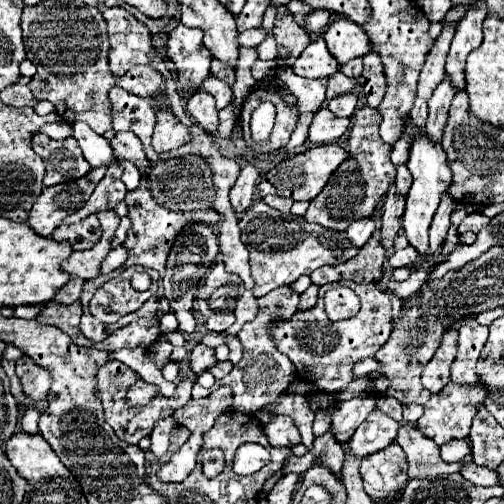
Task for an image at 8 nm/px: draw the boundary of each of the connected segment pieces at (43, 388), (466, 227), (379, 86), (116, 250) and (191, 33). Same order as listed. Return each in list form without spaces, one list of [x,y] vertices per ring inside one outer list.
[[[23,355],[17,359],[17,375],[23,383],[25,395],[29,395],[31,399],[47,397],[53,375],[49,375],[49,371],[45,367],[37,367],[37,363],[33,363],[33,359]]]
[[[469,213],[461,223],[459,223],[459,233],[463,235],[463,233],[467,233],[467,231],[473,231],[473,233],[479,233],[487,223],[489,223],[491,219],[487,217],[487,215],[483,215],[483,213]]]
[[[371,49],[369,55],[363,57],[363,73],[359,75],[359,83],[365,91],[365,97],[367,97],[367,105],[369,107],[377,107],[381,101],[383,101],[383,95],[385,95],[385,71],[383,71],[383,63],[381,63],[381,57]]]
[[[117,245],[117,247],[113,247],[111,251],[109,251],[109,255],[105,257],[105,261],[103,261],[103,265],[101,265],[101,273],[111,273],[111,271],[115,271],[117,267],[121,267],[123,263],[125,263],[125,259],[129,257],[129,253],[125,251],[125,245]]]
[[[179,23],[169,33],[167,51],[179,73],[183,97],[189,99],[191,93],[209,75],[211,55],[209,55],[209,51],[205,51],[205,45],[201,43],[201,31]]]

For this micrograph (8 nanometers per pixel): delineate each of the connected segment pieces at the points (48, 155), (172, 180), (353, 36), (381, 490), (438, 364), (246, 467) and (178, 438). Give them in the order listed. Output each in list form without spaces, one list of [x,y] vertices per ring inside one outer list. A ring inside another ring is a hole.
[[[37,133],[33,137],[33,151],[47,163],[43,185],[57,185],[79,179],[91,169],[77,145],[77,139],[73,137],[55,141],[43,133]]]
[[[185,155],[183,159],[167,159],[151,163],[151,173],[147,175],[149,191],[163,207],[171,211],[199,211],[213,209],[213,173],[211,165],[201,159],[201,155]]]
[[[337,15],[337,19],[329,23],[323,39],[329,47],[329,53],[339,61],[339,65],[355,57],[363,57],[369,51],[369,37],[365,35],[363,27],[345,15]]]
[[[397,443],[361,459],[361,479],[373,501],[389,501],[407,485],[407,459]]]
[[[447,329],[441,337],[441,343],[433,355],[433,359],[425,365],[421,381],[431,393],[439,393],[449,381],[449,365],[457,353],[457,331]]]
[[[243,443],[237,449],[233,467],[237,475],[251,475],[269,463],[269,451],[257,443]]]
[[[175,427],[171,431],[171,449],[179,449],[187,441],[187,437],[189,437],[187,427]]]

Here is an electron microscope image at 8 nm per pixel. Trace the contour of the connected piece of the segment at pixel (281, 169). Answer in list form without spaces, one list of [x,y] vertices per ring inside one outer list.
[[[319,145],[315,149],[309,149],[305,153],[299,153],[299,155],[293,155],[285,161],[281,161],[277,167],[273,167],[265,177],[263,181],[259,183],[259,193],[261,197],[267,197],[267,195],[283,195],[283,197],[291,197],[295,201],[311,201],[327,183],[329,175],[339,167],[339,163],[347,159],[347,151],[341,149],[339,145]]]

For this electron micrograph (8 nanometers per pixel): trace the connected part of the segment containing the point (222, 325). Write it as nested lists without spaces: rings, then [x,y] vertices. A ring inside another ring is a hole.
[[[215,311],[207,319],[207,331],[225,331],[235,323],[235,315],[229,311]]]

